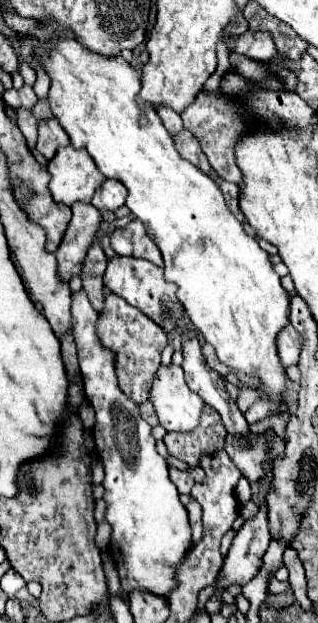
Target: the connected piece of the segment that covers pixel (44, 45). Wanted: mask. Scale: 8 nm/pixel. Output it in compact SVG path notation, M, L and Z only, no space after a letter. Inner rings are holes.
M37 21L35 29L31 29L29 33L17 35L37 41L35 45L37 61L51 77L47 101L51 105L55 119L69 135L71 145L75 149L87 149L97 169L105 177L117 179L127 187L129 197L125 205L137 219L143 221L149 237L153 237L155 245L159 247L165 261L163 267L165 281L179 285L177 299L183 303L189 319L205 337L205 341L215 347L219 361L233 369L259 375L263 381L261 391L267 393L265 399L275 403L285 401L283 397L287 375L277 357L275 337L281 331L281 325L289 323L287 319L289 295L281 287L279 275L273 271L269 255L259 247L257 239L245 233L243 225L225 205L221 189L217 189L211 177L205 177L205 173L195 169L195 165L189 165L189 161L181 161L179 153L175 151L171 135L167 133L159 115L153 109L139 109L135 101L141 87L139 73L121 55L117 57L99 55L83 47L77 41L75 33L53 29L49 25L43 25L41 21ZM141 115L147 117L145 125L139 123Z

